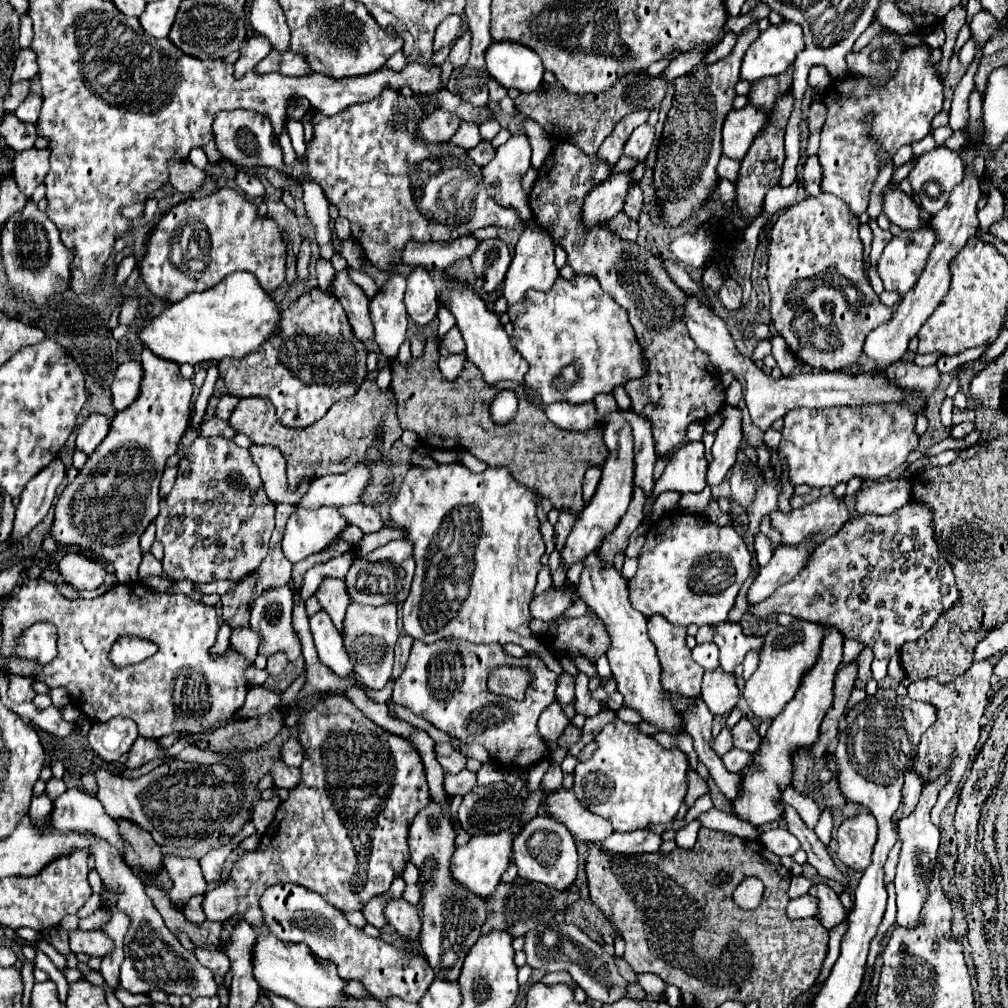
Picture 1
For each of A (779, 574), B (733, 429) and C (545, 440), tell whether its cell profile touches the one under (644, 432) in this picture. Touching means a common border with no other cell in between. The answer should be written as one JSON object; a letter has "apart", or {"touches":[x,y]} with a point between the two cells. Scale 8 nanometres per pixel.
{"A":"apart","B":"apart","C":"apart"}

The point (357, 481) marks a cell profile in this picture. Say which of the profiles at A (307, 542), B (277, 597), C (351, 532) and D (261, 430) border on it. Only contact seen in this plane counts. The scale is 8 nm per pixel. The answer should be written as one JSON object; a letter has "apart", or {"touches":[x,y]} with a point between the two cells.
{"A":{"touches":[317,508]},"B":"apart","C":"apart","D":{"touches":[347,472]}}

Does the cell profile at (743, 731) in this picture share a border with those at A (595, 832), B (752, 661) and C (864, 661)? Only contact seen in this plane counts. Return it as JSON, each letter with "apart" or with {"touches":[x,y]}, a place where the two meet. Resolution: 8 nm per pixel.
{"A":"apart","B":"apart","C":"apart"}

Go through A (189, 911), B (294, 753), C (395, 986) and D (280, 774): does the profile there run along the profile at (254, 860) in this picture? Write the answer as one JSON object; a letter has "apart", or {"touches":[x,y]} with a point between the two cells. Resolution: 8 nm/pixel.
{"A":{"touches":[202,909]},"B":{"touches":[303,752]},"C":{"touches":[301,887]},"D":{"touches":[300,781]}}

